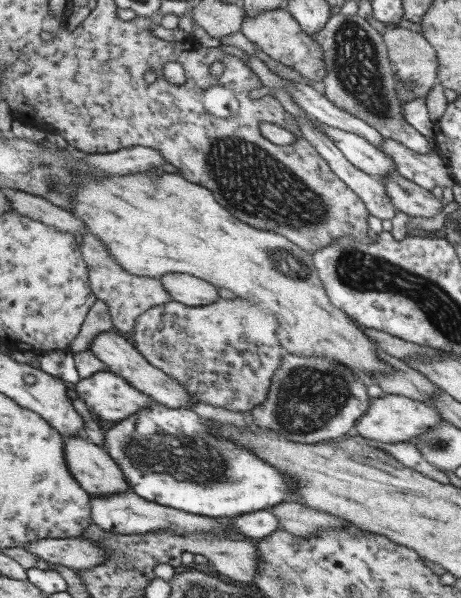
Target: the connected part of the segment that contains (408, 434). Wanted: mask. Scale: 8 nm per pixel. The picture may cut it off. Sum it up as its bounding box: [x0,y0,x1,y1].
[352,394,445,445]

